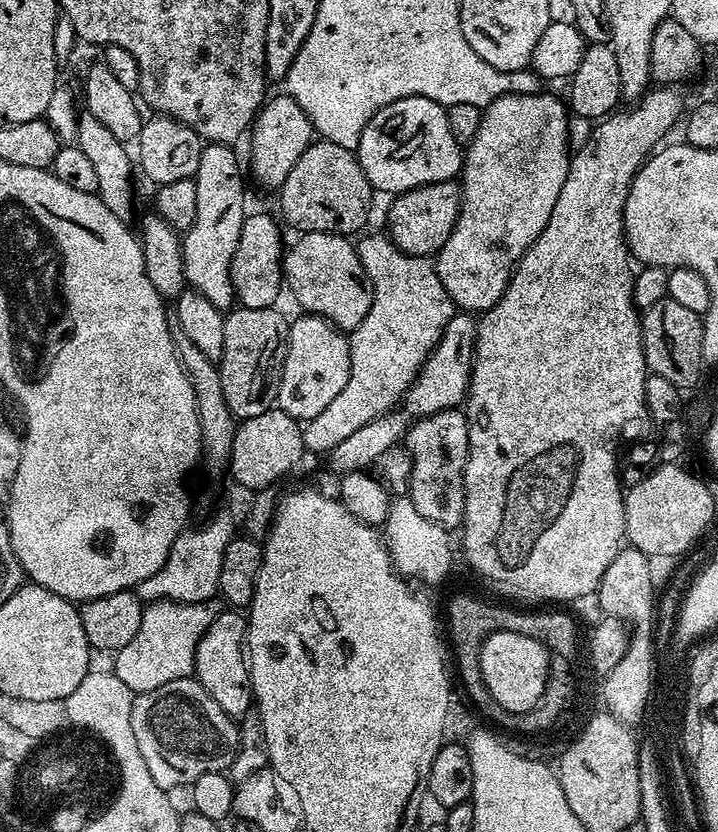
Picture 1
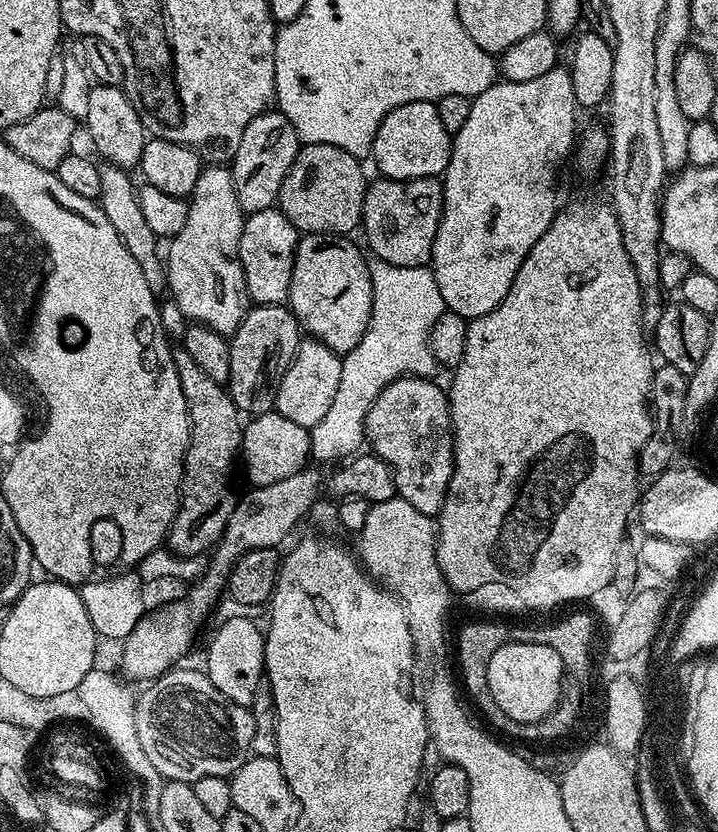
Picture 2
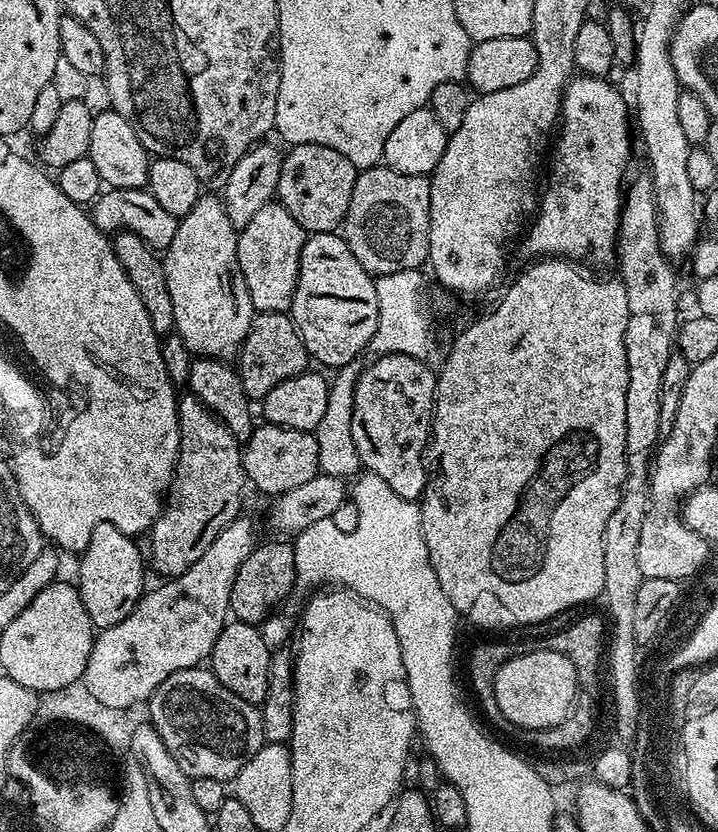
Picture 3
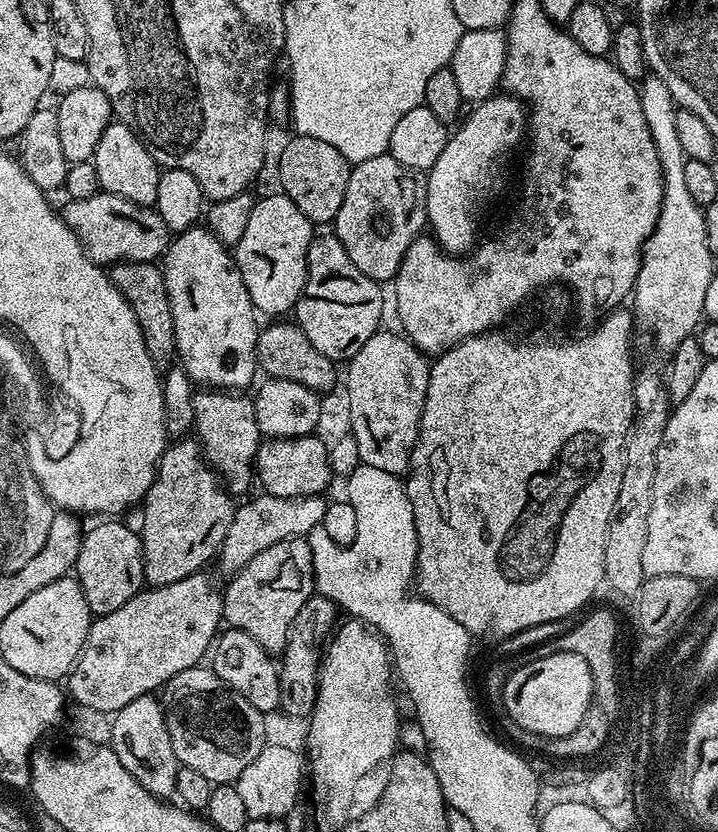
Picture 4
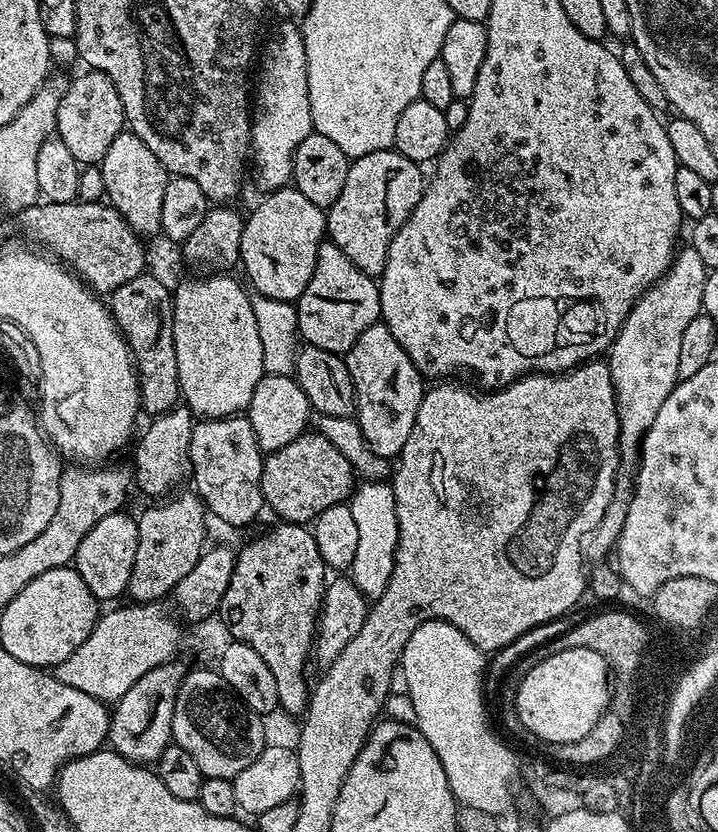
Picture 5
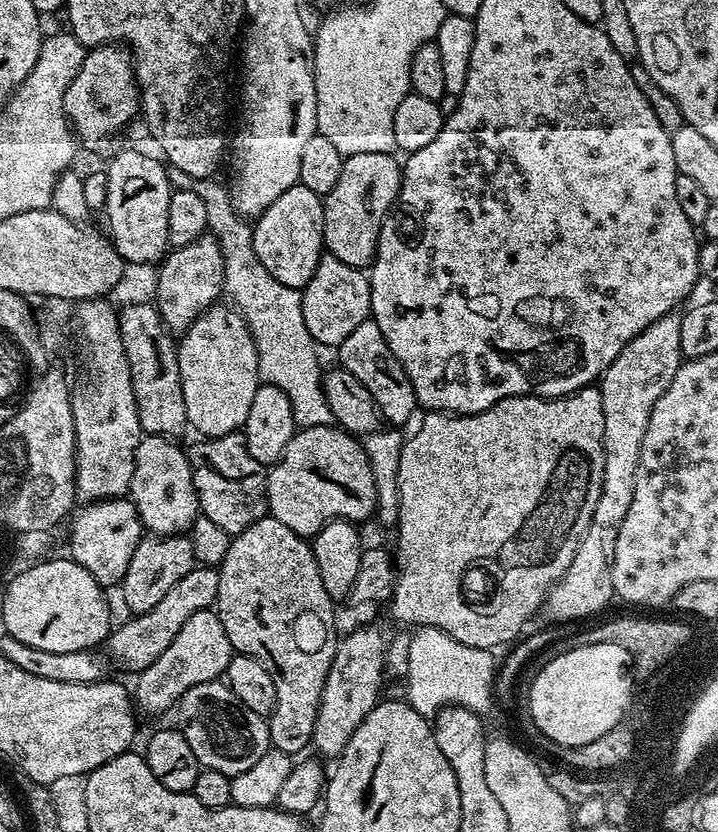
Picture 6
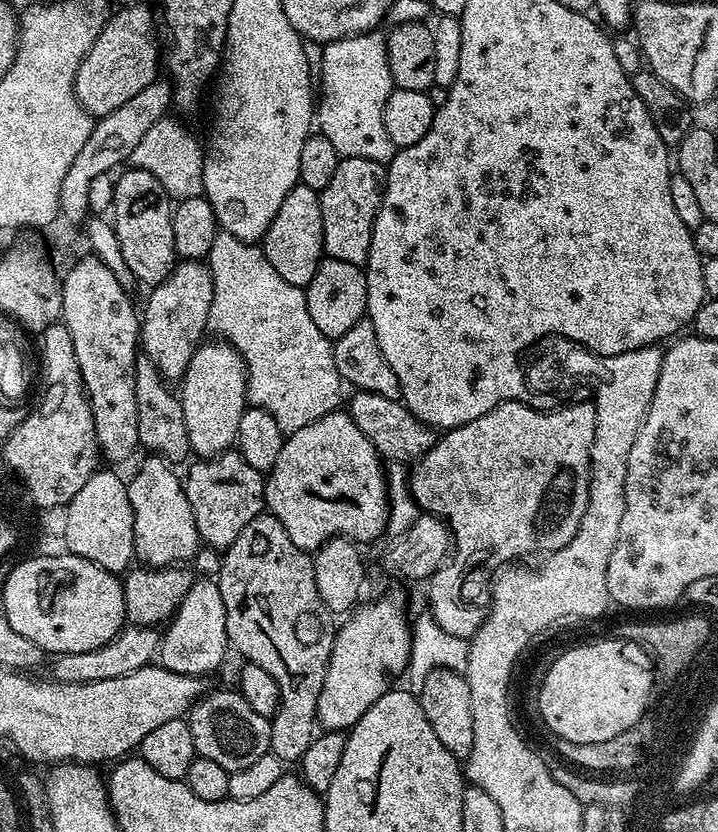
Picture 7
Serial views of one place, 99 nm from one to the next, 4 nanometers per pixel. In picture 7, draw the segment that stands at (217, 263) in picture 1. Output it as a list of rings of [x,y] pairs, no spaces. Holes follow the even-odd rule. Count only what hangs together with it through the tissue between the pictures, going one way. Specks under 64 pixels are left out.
[[[201,343],[196,349],[194,358],[190,358],[190,366],[186,366],[184,379],[178,384],[182,414],[186,418],[186,434],[190,438],[192,452],[200,458],[227,452],[235,445],[238,422],[242,422],[248,398],[248,371],[244,368],[244,359],[231,344],[208,343]]]

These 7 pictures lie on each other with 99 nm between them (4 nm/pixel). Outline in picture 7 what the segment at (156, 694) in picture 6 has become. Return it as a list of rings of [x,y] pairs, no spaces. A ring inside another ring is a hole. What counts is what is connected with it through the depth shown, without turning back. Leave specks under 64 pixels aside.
[[[193,579],[190,590],[186,590],[186,598],[182,598],[178,610],[172,615],[172,619],[167,621],[166,627],[163,629],[158,653],[159,667],[170,670],[174,674],[204,678],[207,677],[207,672],[214,671],[223,662],[227,652],[230,652],[230,645],[226,634],[226,605],[222,603],[220,585],[215,579]]]

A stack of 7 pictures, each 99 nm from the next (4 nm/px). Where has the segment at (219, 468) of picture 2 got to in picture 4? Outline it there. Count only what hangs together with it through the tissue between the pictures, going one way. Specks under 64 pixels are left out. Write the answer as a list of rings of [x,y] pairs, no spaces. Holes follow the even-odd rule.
[[[176,438],[164,450],[156,480],[144,495],[143,508],[144,525],[139,525],[138,531],[144,555],[144,582],[161,588],[190,578],[217,559],[226,530],[230,530],[234,500],[205,458],[200,441]]]

